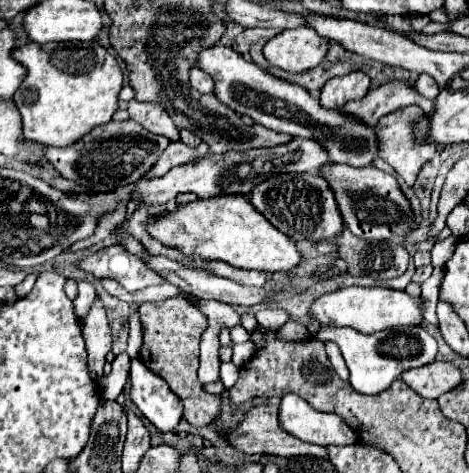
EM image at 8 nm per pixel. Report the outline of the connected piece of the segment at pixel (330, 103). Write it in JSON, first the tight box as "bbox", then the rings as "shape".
{"bbox":[319,71,371,109],"shape":[[[355,71],[347,77],[333,77],[331,81],[327,81],[323,85],[319,103],[325,109],[339,109],[347,101],[365,97],[365,93],[369,91],[369,85],[371,85],[371,79],[359,71]]]}

